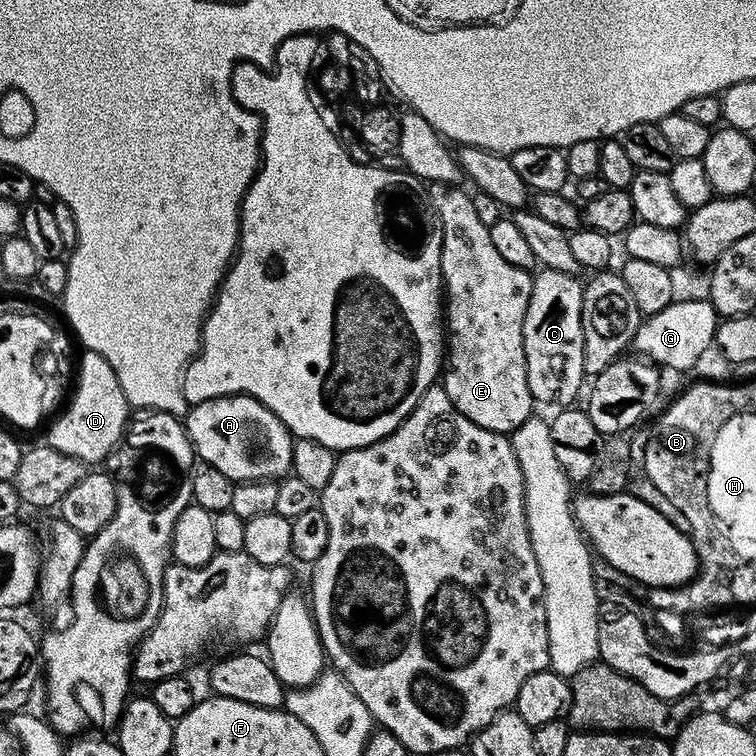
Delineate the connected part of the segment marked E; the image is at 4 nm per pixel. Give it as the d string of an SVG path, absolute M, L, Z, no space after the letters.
M434 184L428 188L429 200L442 224L441 274L443 276L442 292L446 297L446 363L442 368L442 383L450 402L459 412L466 414L466 418L470 418L470 422L474 422L486 430L511 434L518 426L522 426L522 422L531 420L534 416L534 401L526 378L526 354L524 353L524 319L526 318L526 306L530 302L532 293L533 273L527 268L510 266L510 262L506 262L506 258L502 258L502 254L498 254L494 241L490 239L489 225L486 220L484 224L475 202L462 189L463 187L451 184Z

